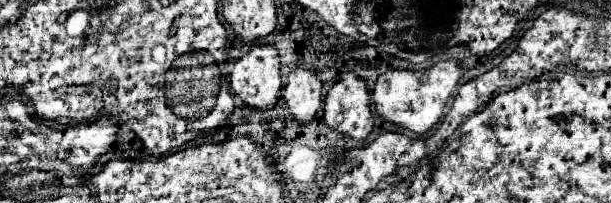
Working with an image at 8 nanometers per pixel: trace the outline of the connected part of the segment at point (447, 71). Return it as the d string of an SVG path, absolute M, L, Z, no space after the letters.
M455 60L437 62L433 68L415 70L415 72L387 70L375 82L375 90L373 90L375 112L383 120L387 120L395 126L403 126L415 134L425 134L439 122L439 118L443 114L443 106L447 104L459 78L461 78L461 66Z

